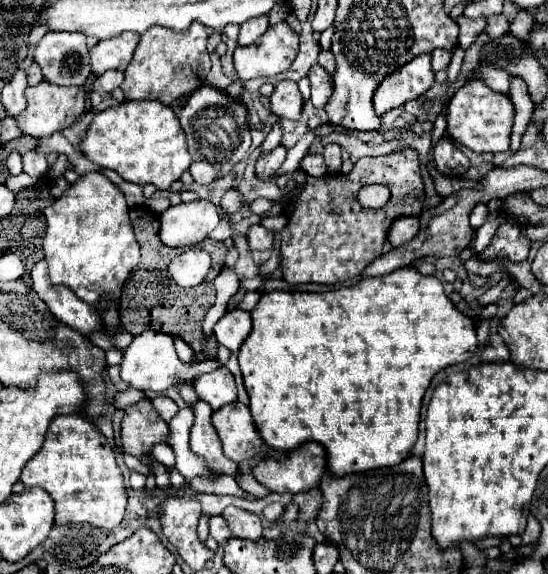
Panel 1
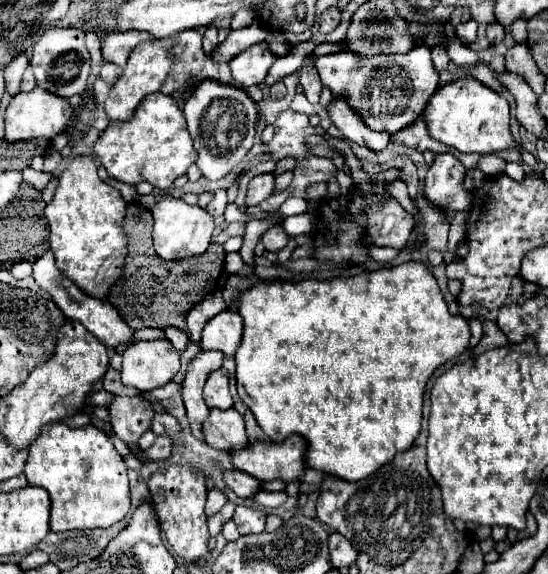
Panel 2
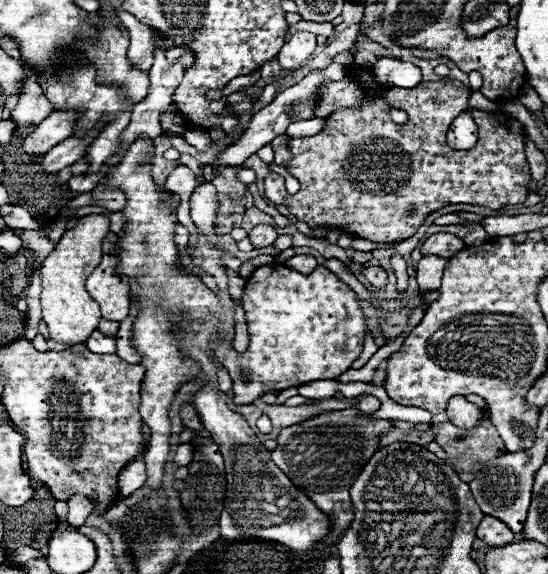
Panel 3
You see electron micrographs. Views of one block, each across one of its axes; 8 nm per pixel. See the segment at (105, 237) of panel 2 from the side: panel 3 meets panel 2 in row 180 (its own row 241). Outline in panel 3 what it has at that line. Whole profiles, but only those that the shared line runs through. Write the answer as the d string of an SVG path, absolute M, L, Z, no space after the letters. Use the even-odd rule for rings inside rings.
M90 214L76 222L76 226L68 228L48 258L42 262L42 314L44 322L50 328L50 336L56 342L82 344L96 330L100 322L100 306L92 296L88 296L84 284L92 270L100 264L104 252L102 242L110 232L110 220L104 214Z

